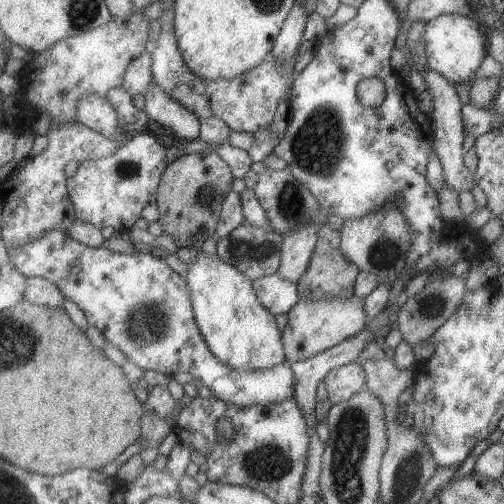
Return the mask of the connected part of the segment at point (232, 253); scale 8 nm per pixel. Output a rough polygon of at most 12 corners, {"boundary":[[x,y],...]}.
{"boundary":[[246,222],[216,241],[251,281],[273,275],[283,236]]}

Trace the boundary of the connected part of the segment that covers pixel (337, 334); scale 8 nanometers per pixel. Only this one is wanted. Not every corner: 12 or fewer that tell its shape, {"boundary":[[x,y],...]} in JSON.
{"boundary":[[300,299],[281,341],[288,363],[368,326],[364,301]]}

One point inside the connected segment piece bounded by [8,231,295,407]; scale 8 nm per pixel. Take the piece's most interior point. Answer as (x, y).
(144, 308)

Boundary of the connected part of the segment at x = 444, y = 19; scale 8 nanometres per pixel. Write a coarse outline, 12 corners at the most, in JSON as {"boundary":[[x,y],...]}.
{"boundary":[[475,17],[430,19],[428,68],[452,84],[475,77],[488,30]]}

